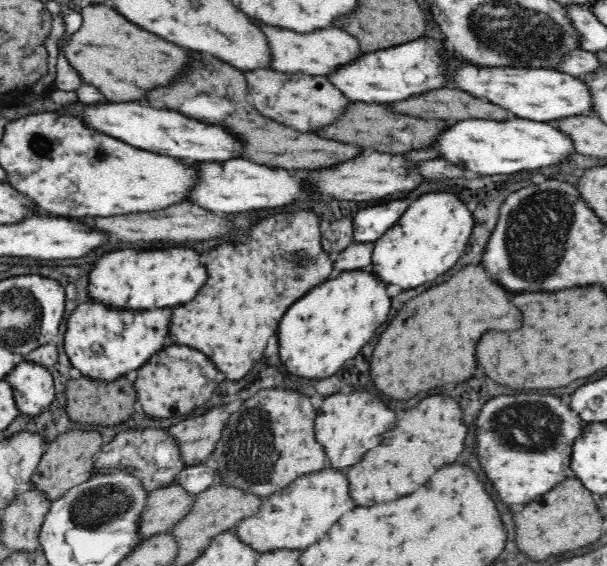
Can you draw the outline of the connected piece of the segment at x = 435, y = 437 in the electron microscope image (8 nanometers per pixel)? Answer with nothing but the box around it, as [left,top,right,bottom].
[346,396,468,506]

